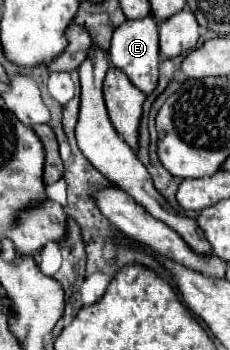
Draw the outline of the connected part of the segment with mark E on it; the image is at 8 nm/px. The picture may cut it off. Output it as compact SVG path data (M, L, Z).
M147 16L143 20L123 22L111 38L109 56L113 66L125 72L133 86L137 86L143 94L151 94L157 88L157 78L159 78L159 36L155 20Z

